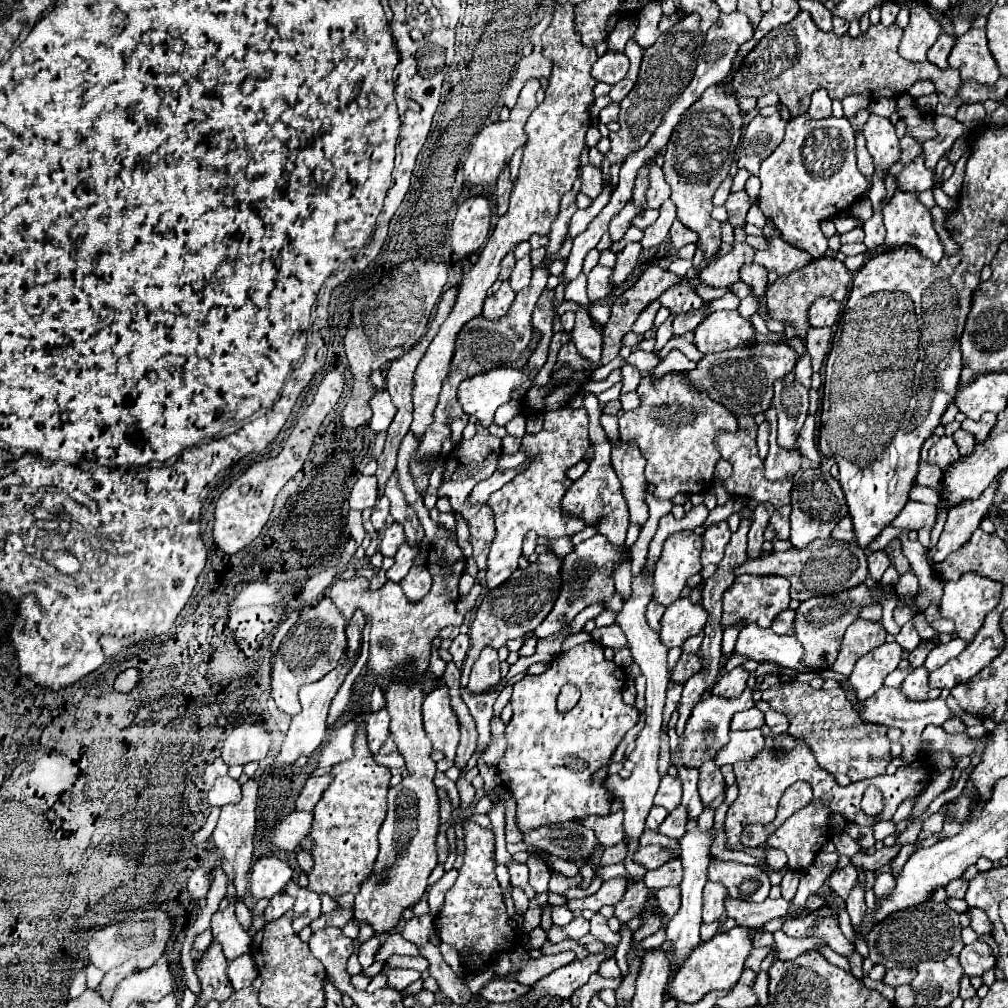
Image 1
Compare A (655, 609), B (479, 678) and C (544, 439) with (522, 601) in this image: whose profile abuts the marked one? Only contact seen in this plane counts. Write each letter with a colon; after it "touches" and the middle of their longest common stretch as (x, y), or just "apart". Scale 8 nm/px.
A: apart
B: touches (479, 655)
C: touches (506, 580)

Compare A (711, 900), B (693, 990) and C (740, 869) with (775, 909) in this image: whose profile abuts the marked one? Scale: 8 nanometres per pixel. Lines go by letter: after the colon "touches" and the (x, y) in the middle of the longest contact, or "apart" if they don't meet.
A: touches (724, 904)
B: touches (744, 926)
C: touches (747, 900)

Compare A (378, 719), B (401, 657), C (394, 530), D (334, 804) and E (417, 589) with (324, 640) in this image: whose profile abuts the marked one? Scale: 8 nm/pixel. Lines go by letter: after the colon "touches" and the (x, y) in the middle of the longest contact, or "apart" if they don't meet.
A: apart
B: touches (336, 607)
C: apart
D: apart
E: apart

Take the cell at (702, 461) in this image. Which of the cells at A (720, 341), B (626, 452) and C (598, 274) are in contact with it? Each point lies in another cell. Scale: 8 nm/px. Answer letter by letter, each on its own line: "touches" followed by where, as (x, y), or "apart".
A: apart
B: touches (641, 456)
C: apart

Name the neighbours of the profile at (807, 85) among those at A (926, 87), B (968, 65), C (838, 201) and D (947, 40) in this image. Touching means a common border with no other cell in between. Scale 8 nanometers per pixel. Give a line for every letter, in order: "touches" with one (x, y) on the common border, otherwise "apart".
A: touches (923, 79)
B: touches (957, 70)
C: touches (799, 114)
D: touches (936, 65)

